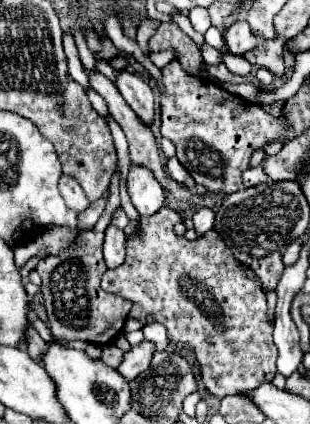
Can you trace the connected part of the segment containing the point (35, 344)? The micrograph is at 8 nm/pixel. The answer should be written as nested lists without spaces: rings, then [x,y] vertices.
[[[30,325],[30,331],[26,333],[26,341],[28,341],[28,345],[26,347],[20,347],[20,349],[28,351],[28,355],[34,361],[42,361],[42,353],[46,353],[46,343],[40,339],[40,335],[34,331],[32,325]]]

